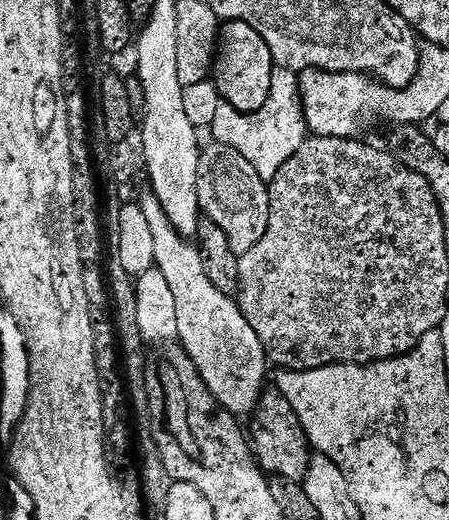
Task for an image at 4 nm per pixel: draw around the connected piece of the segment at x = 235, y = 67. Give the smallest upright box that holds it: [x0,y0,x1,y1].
[213,21,276,114]

